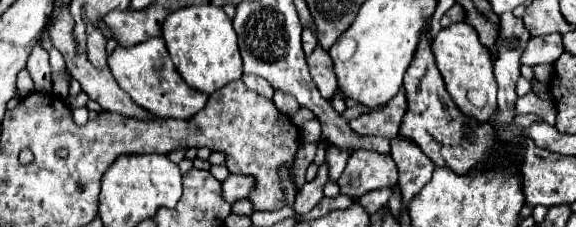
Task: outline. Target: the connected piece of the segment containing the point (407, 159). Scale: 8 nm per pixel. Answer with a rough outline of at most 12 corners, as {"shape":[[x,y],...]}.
{"shape":[[391,139],[399,167],[401,197],[407,205],[435,165],[413,141]]}

